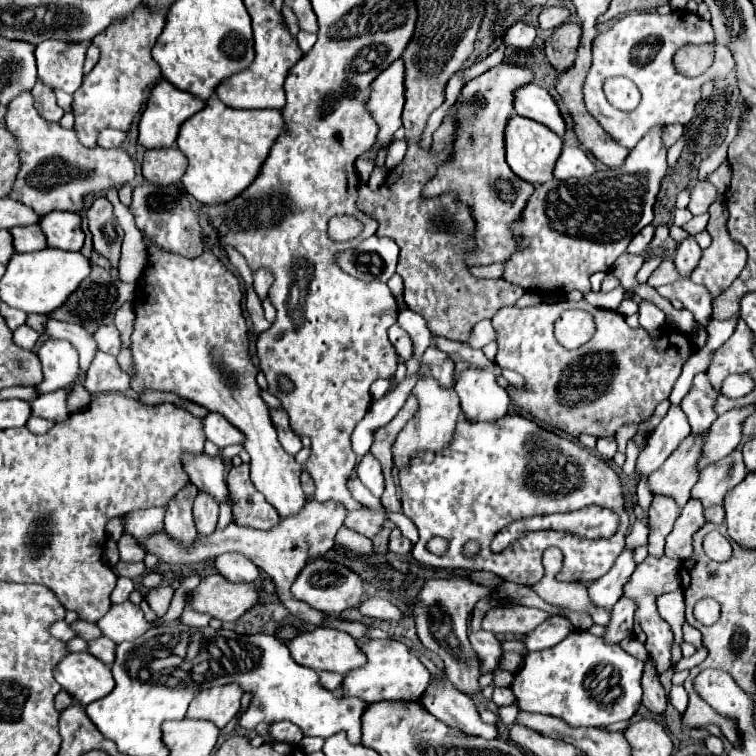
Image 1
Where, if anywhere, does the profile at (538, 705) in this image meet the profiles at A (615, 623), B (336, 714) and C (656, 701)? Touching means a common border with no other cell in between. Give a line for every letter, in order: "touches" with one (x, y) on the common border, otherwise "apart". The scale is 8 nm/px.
A: touches (607, 643)
B: apart
C: touches (640, 683)

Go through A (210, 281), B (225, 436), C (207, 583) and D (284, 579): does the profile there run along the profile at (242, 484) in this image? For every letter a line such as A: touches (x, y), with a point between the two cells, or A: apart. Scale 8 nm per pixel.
A: touches (262, 493)
B: apart
C: apart
D: touches (256, 528)

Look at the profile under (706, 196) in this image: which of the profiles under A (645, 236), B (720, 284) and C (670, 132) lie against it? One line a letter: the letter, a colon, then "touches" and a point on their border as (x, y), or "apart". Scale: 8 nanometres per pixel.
A: apart
B: touches (711, 203)
C: apart

